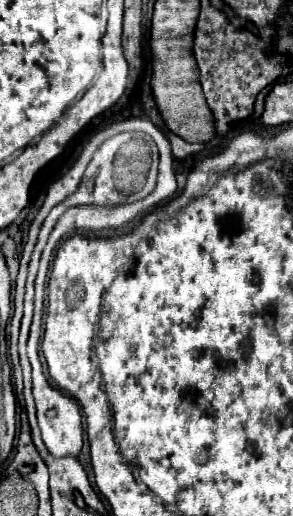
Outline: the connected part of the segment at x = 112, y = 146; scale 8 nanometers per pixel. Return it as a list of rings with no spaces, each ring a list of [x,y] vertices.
[[[122,132],[122,134],[118,134],[118,136],[114,136],[114,138],[110,138],[110,140],[106,140],[100,148],[98,148],[98,152],[94,154],[94,158],[92,158],[92,162],[88,164],[88,168],[86,168],[86,172],[84,172],[84,178],[82,178],[82,184],[80,184],[80,188],[76,190],[76,194],[74,196],[70,196],[70,198],[66,198],[62,204],[58,204],[56,208],[52,208],[52,212],[48,214],[48,218],[44,220],[44,224],[42,224],[42,230],[40,230],[40,236],[38,236],[38,242],[36,242],[36,248],[34,248],[34,252],[32,252],[32,260],[30,260],[30,266],[28,266],[28,280],[26,280],[26,298],[24,298],[24,316],[22,316],[22,326],[20,326],[20,342],[18,342],[18,346],[20,346],[20,358],[24,358],[26,356],[26,340],[28,340],[28,330],[30,330],[30,322],[32,322],[32,310],[34,310],[34,278],[36,278],[36,272],[38,272],[38,262],[40,262],[40,254],[42,254],[42,250],[44,250],[44,246],[46,246],[46,240],[48,240],[48,236],[50,236],[50,232],[52,232],[52,228],[54,228],[54,224],[56,224],[56,220],[68,210],[68,208],[72,208],[72,206],[76,206],[76,204],[100,204],[100,206],[116,206],[116,204],[128,204],[128,202],[136,202],[136,200],[142,200],[144,196],[148,196],[152,190],[154,190],[154,186],[156,186],[156,174],[158,174],[158,156],[156,156],[156,150],[152,152],[152,168],[150,168],[150,172],[148,172],[148,180],[146,180],[146,184],[144,184],[144,188],[140,190],[140,192],[136,192],[136,194],[130,194],[130,196],[124,196],[124,194],[120,194],[116,188],[114,188],[114,184],[112,184],[112,160],[114,160],[114,154],[118,152],[118,148],[126,142],[126,140],[130,140],[130,138],[134,138],[134,134],[136,132]]]

